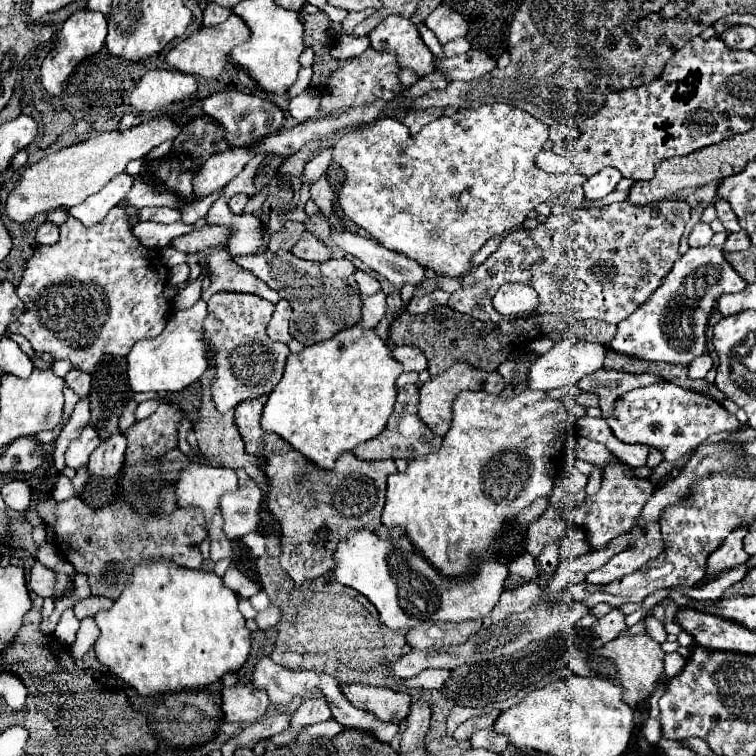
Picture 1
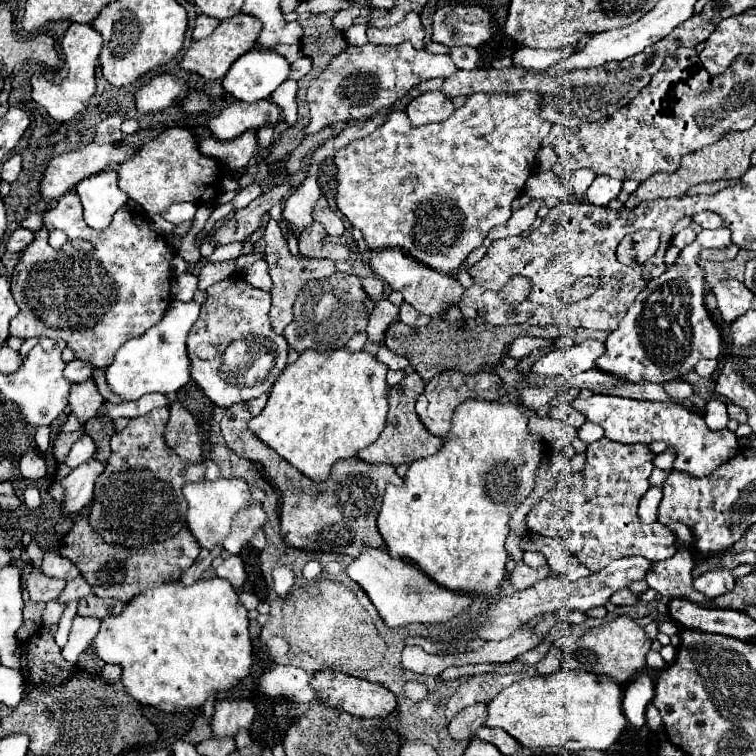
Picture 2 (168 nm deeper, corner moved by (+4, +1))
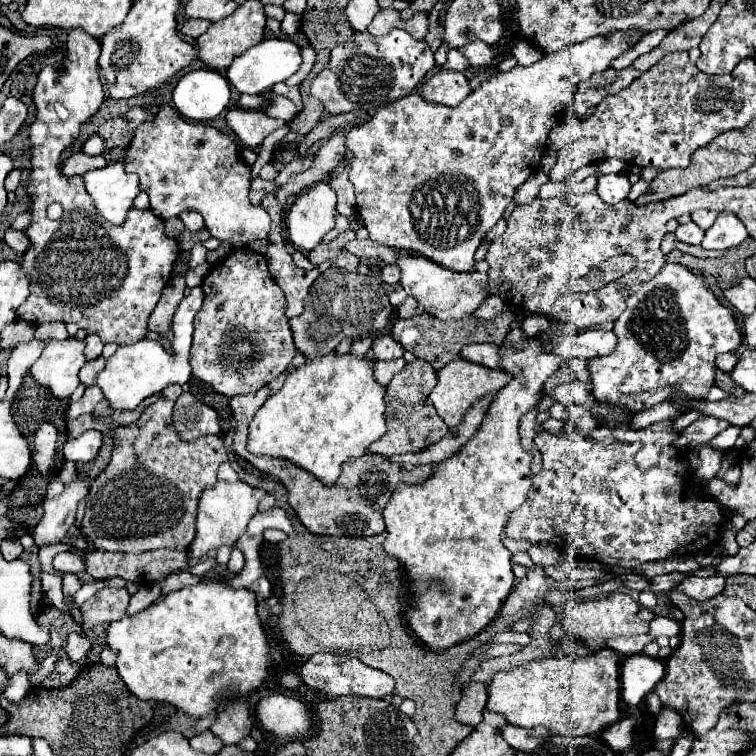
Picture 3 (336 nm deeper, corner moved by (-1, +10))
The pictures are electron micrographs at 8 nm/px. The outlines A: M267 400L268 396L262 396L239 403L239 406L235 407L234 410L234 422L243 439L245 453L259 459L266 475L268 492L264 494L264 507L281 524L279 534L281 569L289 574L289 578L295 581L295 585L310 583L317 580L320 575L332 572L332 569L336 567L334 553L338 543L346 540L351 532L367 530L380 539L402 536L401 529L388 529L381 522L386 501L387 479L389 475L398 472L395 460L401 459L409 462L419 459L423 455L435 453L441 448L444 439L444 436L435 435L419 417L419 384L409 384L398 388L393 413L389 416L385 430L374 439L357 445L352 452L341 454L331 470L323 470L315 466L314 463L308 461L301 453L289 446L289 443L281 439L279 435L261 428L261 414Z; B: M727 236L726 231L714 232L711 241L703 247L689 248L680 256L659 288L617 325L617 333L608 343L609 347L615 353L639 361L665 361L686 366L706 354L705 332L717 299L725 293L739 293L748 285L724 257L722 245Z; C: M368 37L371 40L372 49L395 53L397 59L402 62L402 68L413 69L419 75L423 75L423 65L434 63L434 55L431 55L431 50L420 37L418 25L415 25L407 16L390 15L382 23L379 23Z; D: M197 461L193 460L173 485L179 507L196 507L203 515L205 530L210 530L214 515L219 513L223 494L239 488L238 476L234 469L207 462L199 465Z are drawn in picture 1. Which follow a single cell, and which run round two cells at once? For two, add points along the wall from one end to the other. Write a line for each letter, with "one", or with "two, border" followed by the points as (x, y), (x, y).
A: two, border (352, 451), (361, 459), (394, 460)
B: one
C: one
D: one

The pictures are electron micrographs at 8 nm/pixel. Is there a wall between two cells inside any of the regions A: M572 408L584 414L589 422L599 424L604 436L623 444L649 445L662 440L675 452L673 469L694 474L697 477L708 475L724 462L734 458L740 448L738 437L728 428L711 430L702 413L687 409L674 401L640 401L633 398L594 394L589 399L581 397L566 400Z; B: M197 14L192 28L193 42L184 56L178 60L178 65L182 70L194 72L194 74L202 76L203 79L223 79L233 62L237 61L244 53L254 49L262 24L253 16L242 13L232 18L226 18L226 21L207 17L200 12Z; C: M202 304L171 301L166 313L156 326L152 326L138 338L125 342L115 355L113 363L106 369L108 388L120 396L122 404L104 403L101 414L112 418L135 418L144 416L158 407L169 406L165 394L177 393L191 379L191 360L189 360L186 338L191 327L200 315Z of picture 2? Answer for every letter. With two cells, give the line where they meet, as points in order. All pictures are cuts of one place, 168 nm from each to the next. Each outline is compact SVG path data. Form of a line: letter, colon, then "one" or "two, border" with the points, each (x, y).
A: one
B: two, border (220, 21), (209, 35), (193, 41)
C: two, border (163, 395), (160, 392), (151, 392), (133, 400), (123, 401)

